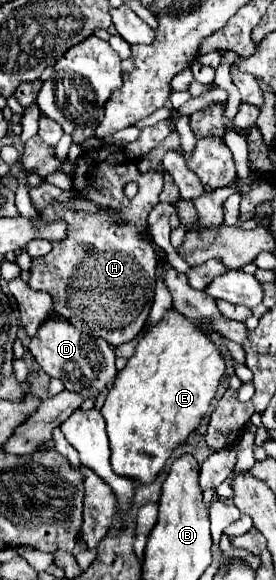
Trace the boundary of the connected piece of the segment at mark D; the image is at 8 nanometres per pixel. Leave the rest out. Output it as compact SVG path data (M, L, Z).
M59 316L49 318L49 320L39 328L37 336L31 338L29 350L31 350L31 354L35 356L35 360L39 362L39 366L41 366L49 376L59 378L69 392L81 394L83 400L89 400L89 398L97 400L99 394L107 390L107 384L109 384L109 382L115 378L115 374L117 374L117 370L115 370L115 354L113 354L113 350L109 348L109 344L107 344L103 338L97 338L97 336L93 336L93 334L87 334L87 332L83 332L83 330L73 328L65 318L59 318Z

